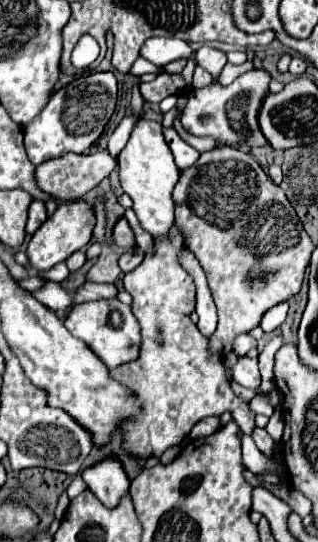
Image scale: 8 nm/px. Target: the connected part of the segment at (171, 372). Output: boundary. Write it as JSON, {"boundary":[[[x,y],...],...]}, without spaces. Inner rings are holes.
{"boundary":[[[173,227],[169,237],[155,239],[155,255],[145,255],[141,265],[123,277],[125,289],[133,297],[133,315],[141,327],[139,357],[109,371],[111,379],[117,379],[117,383],[129,387],[139,401],[137,413],[123,419],[119,425],[123,451],[137,461],[161,457],[169,447],[179,445],[189,435],[191,427],[203,417],[231,411],[233,421],[237,421],[243,431],[243,463],[253,473],[275,475],[279,479],[277,487],[281,487],[281,465],[277,461],[265,461],[265,455],[251,439],[255,413],[251,413],[249,405],[231,391],[225,379],[223,361],[207,351],[207,339],[189,319],[189,313],[195,309],[195,285],[177,261],[177,253],[183,247],[185,239],[181,231]]]}

